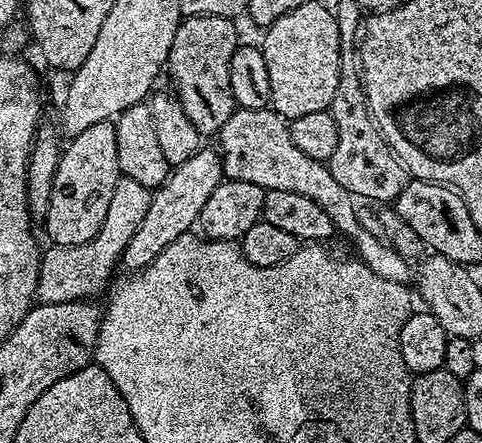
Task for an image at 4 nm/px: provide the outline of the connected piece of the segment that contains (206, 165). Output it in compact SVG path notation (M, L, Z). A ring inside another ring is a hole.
M200 147L193 155L193 159L185 159L185 163L174 166L168 173L165 183L159 186L151 194L149 211L145 211L145 219L141 219L141 227L129 239L121 258L122 268L138 271L144 269L169 243L173 243L181 235L192 232L196 228L201 207L209 200L209 195L217 191L217 187L225 180L223 171L223 158L220 157L220 150L213 147Z

